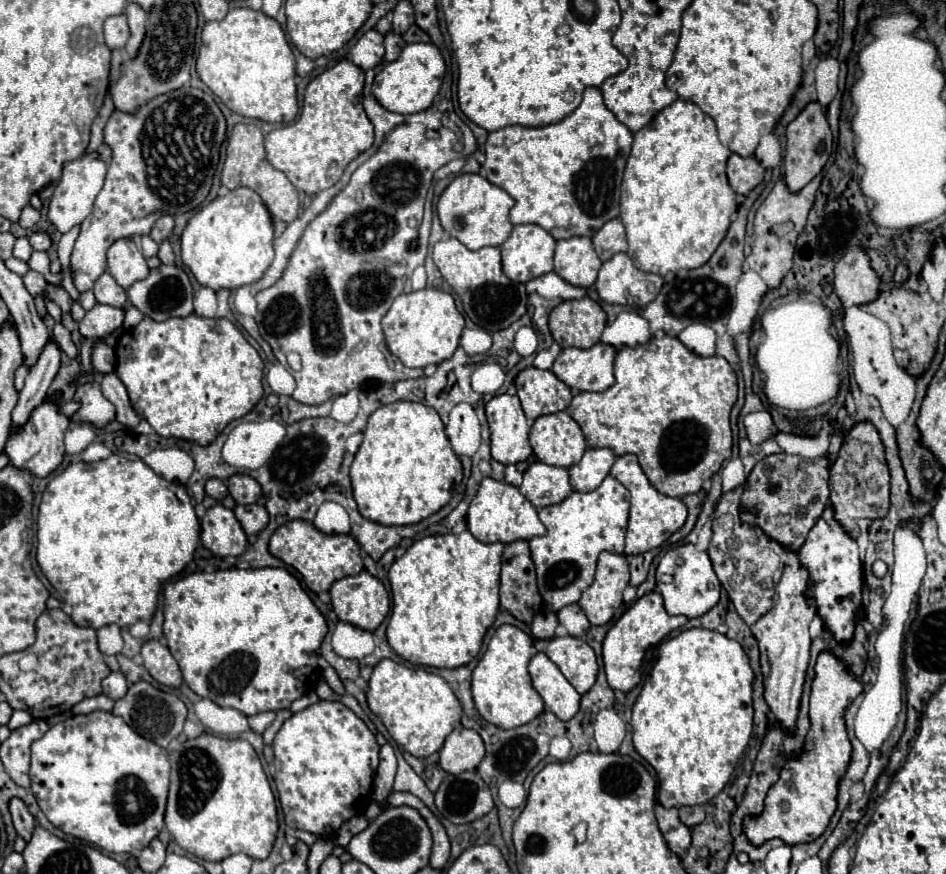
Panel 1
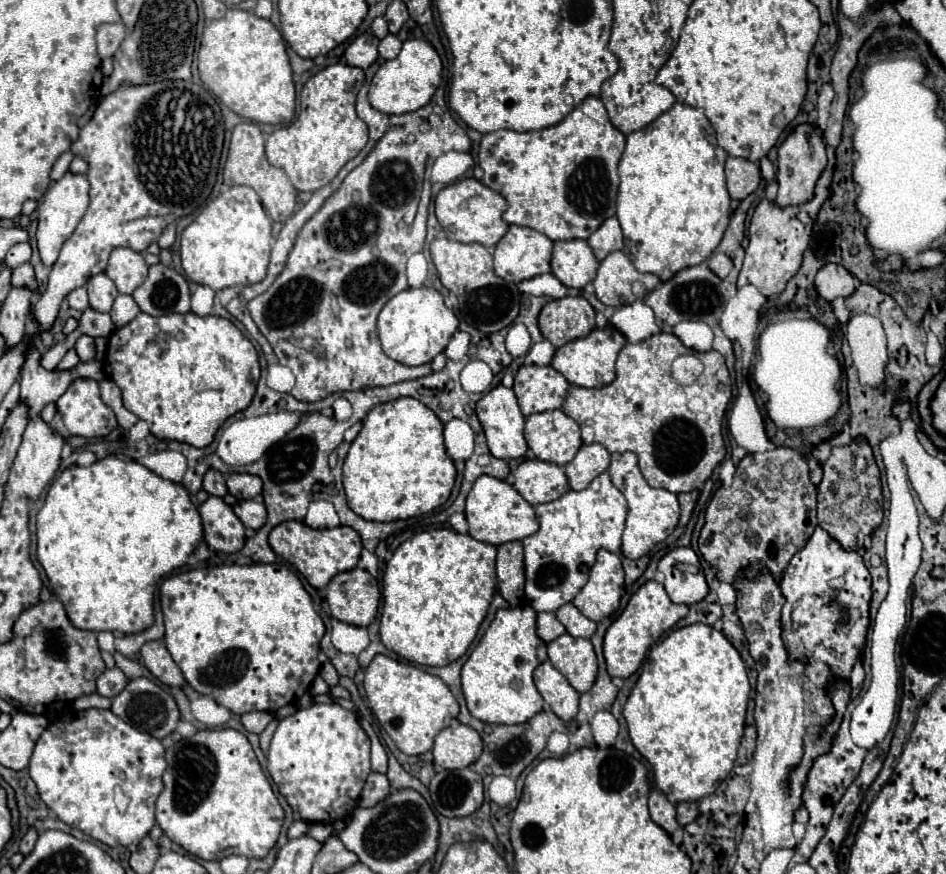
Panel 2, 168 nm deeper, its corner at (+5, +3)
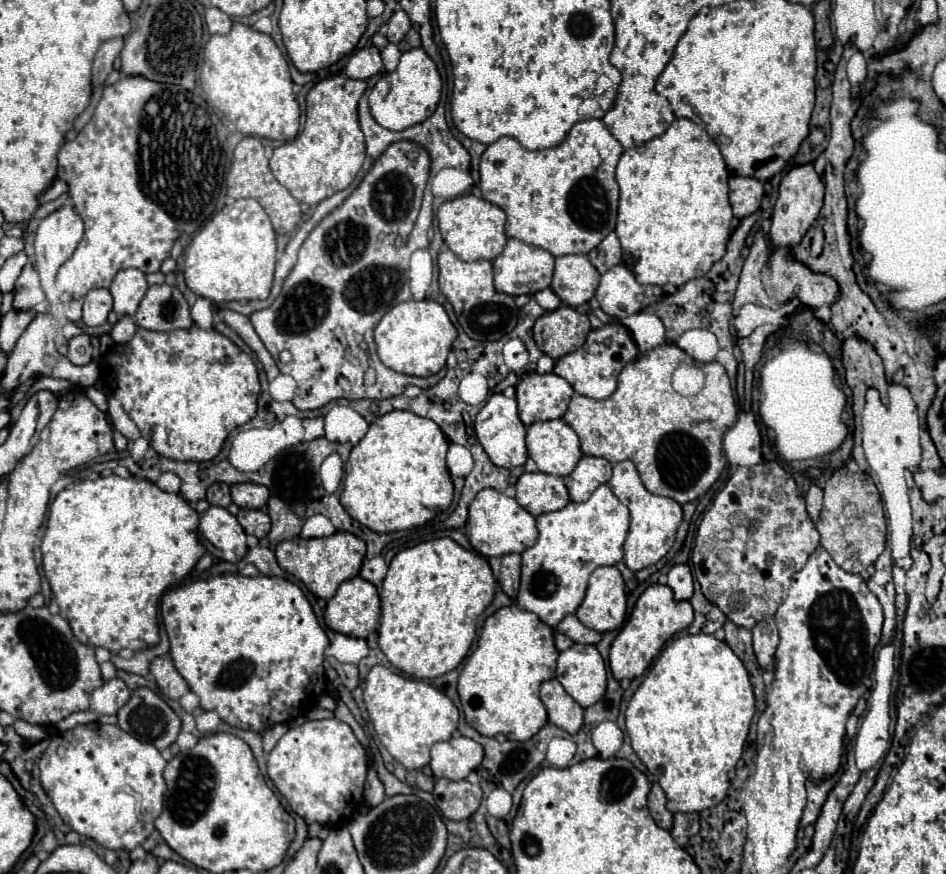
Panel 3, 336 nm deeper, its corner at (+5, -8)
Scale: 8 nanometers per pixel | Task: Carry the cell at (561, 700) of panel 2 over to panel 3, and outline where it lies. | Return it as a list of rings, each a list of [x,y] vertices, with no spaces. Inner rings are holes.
[[[558,679],[542,683],[540,699],[548,711],[550,723],[568,731],[570,735],[576,735],[580,731],[584,709],[566,693],[566,689],[560,685]]]

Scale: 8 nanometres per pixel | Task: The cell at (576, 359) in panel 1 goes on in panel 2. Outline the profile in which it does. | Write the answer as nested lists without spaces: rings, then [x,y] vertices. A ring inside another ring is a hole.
[[[606,326],[604,330],[594,328],[586,338],[578,338],[560,346],[552,358],[552,368],[558,370],[572,386],[584,386],[584,388],[608,386],[616,376],[614,364],[624,344],[626,344],[626,338],[612,326]]]

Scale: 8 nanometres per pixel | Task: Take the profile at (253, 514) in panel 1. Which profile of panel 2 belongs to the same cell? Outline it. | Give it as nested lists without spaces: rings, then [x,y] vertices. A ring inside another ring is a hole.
[[[242,500],[242,502],[234,504],[234,512],[242,520],[242,524],[252,530],[262,528],[266,522],[266,508],[258,500]]]

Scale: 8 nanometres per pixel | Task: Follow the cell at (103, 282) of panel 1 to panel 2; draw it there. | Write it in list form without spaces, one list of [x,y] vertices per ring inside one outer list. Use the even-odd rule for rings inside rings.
[[[102,272],[102,274],[92,276],[88,280],[86,288],[88,288],[88,298],[90,298],[90,308],[94,308],[98,312],[110,312],[116,296],[118,296],[114,282]]]

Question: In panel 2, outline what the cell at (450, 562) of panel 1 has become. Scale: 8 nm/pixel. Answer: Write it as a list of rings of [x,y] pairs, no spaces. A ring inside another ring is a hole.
[[[448,528],[420,532],[402,542],[384,570],[384,608],[380,616],[382,644],[398,656],[424,666],[444,666],[464,656],[476,638],[478,626],[482,624],[496,592],[494,564],[496,546],[478,542],[470,534],[460,534]]]

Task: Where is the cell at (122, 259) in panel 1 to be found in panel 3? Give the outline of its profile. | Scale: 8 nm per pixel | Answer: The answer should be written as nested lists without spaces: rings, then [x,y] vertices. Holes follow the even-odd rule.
[[[122,269],[114,277],[110,285],[110,293],[114,299],[114,311],[118,315],[134,317],[144,293],[148,289],[146,275],[140,269]]]

